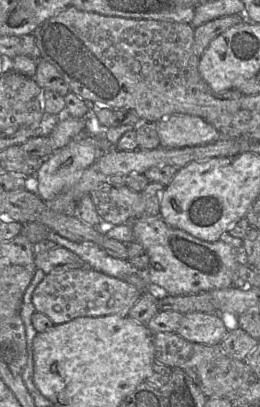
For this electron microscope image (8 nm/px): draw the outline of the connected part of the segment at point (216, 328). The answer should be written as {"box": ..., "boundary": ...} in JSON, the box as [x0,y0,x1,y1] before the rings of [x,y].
{"box":[175,312,227,345],"boundary":[[[189,312],[183,314],[175,333],[190,342],[216,345],[227,334],[227,328],[219,313]]]}

